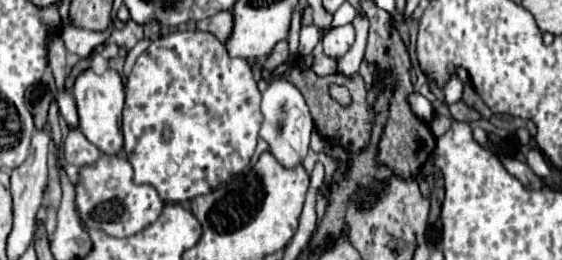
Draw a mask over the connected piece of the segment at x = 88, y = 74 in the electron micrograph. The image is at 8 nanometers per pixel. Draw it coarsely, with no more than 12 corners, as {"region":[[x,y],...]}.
{"region":[[86,69],[72,87],[78,127],[102,153],[122,149],[124,85]]}

